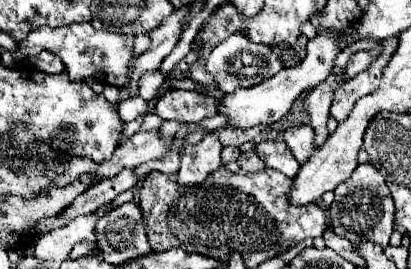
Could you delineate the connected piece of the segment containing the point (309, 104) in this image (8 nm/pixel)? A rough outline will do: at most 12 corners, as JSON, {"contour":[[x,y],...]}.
{"contour":[[331,76],[305,100],[315,140],[327,136],[327,116],[343,76]]}

